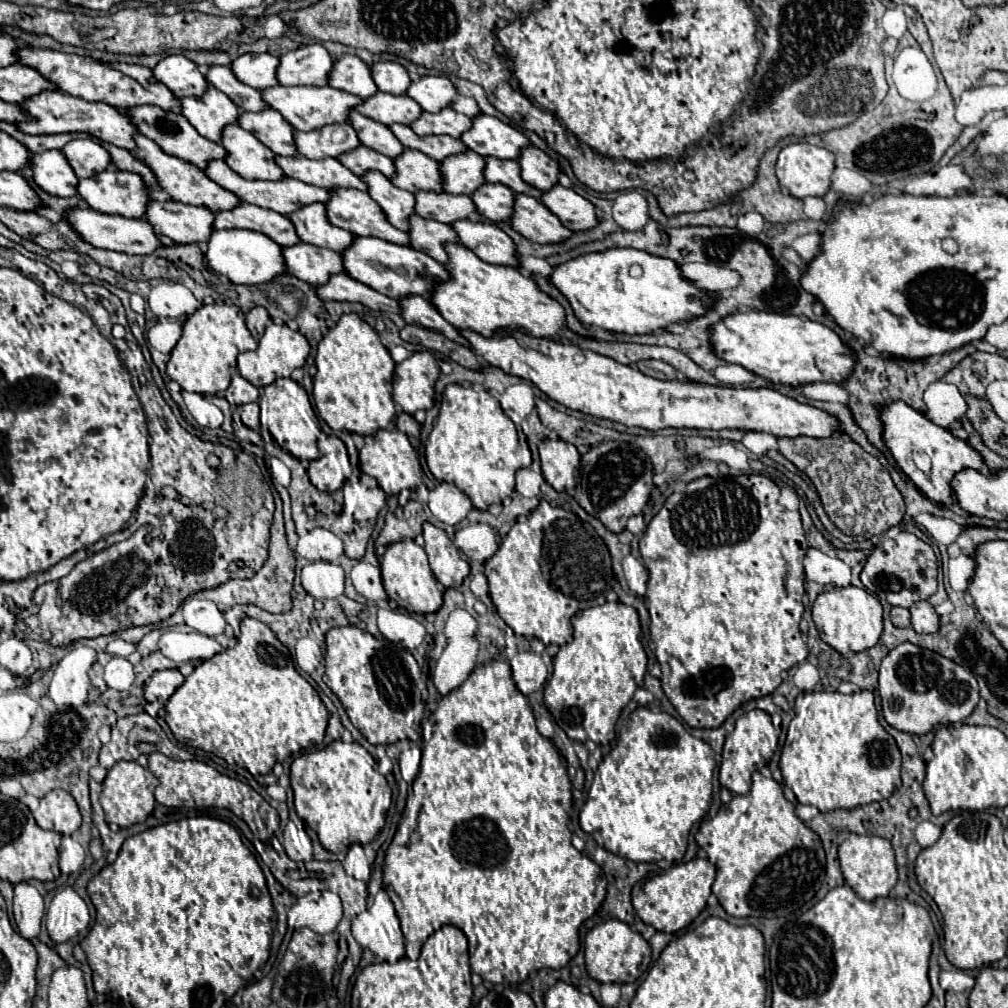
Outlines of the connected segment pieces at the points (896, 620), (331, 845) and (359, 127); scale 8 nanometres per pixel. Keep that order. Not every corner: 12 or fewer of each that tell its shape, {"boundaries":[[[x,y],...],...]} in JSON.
{"boundaries":[[[893,607],[895,627],[911,627],[909,609]],[[359,743],[291,763],[297,815],[329,853],[371,843],[391,787]],[[349,113],[361,145],[391,159],[403,147],[387,125]]]}

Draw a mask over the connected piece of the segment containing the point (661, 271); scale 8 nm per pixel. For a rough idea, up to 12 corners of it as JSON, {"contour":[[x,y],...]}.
{"contour":[[579,255],[549,281],[583,325],[629,335],[713,303],[677,263]]}

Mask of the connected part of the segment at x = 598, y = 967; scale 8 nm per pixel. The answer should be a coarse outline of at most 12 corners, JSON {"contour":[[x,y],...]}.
{"contour":[[609,919],[585,937],[585,965],[599,983],[637,981],[651,945]]}

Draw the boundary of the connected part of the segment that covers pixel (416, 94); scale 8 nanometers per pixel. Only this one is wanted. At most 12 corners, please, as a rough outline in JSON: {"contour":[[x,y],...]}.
{"contour":[[443,75],[413,81],[405,95],[423,111],[441,111],[455,97]]}

